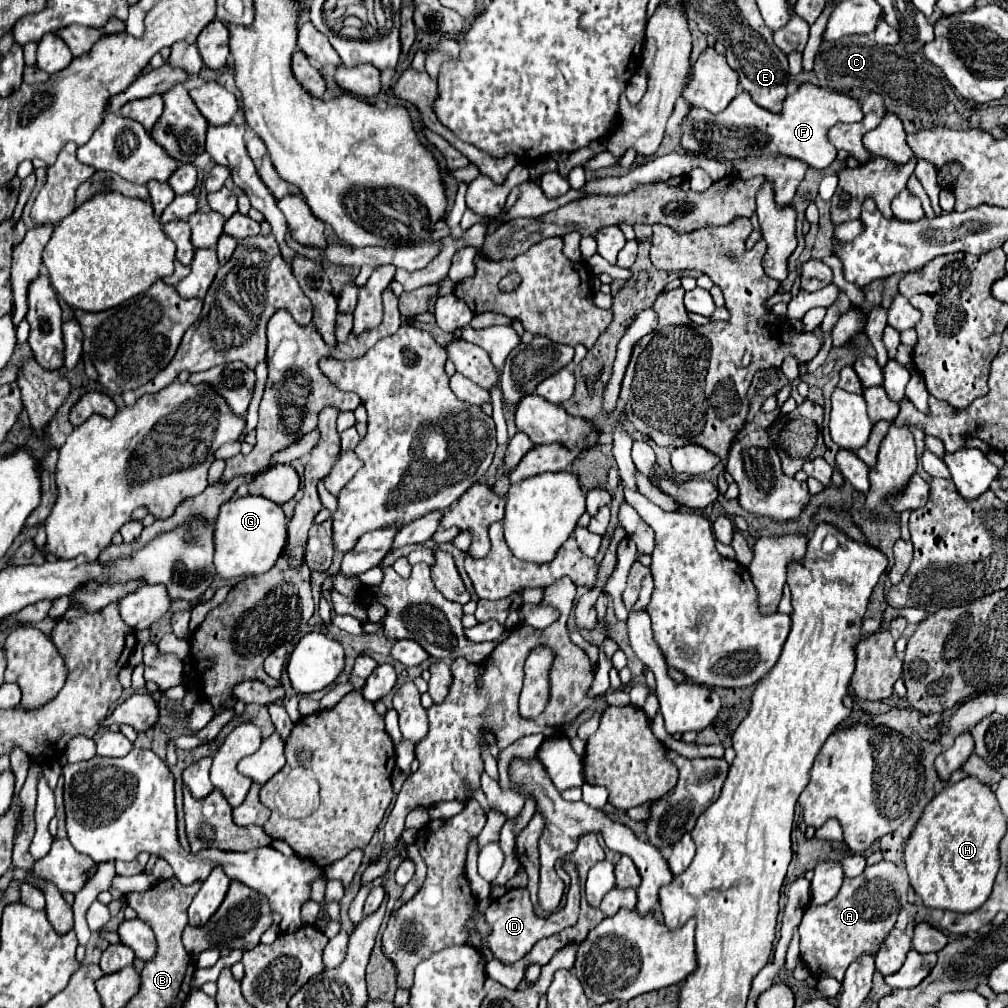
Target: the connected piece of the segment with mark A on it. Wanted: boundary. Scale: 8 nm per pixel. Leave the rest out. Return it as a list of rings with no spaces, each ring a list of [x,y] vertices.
[[[880,861],[880,863],[872,865],[872,867],[866,867],[864,873],[854,877],[854,879],[844,877],[842,887],[840,887],[838,895],[832,901],[822,903],[822,905],[810,905],[808,911],[804,913],[804,919],[802,919],[802,923],[798,927],[798,933],[800,933],[800,959],[804,961],[804,965],[812,971],[812,975],[816,979],[834,977],[834,979],[842,981],[844,971],[848,969],[850,963],[860,959],[864,953],[878,953],[884,939],[888,937],[888,933],[896,925],[898,911],[900,911],[900,899],[898,899],[896,865],[894,863]]]

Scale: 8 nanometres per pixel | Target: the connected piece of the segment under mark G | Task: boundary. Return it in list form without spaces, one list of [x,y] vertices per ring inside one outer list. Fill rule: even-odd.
[[[256,495],[230,499],[220,507],[220,515],[214,523],[216,577],[236,579],[254,573],[266,573],[284,551],[284,545],[286,545],[286,517],[274,501]]]

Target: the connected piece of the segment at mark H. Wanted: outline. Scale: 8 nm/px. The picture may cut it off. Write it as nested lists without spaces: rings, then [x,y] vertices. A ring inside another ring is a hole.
[[[964,777],[962,781],[942,789],[930,803],[924,807],[922,817],[918,819],[914,831],[904,841],[904,863],[910,877],[910,885],[926,907],[950,909],[950,911],[976,911],[986,903],[986,897],[992,893],[994,877],[998,871],[998,845],[1006,833],[1006,819],[998,809],[996,795],[984,783],[974,777]]]

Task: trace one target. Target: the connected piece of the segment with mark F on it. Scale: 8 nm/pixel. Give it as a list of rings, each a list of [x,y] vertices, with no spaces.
[[[802,83],[794,95],[788,95],[780,113],[756,105],[750,93],[742,91],[722,113],[716,115],[706,109],[692,107],[682,119],[682,147],[690,155],[704,155],[708,159],[730,163],[742,161],[748,155],[780,153],[802,159],[814,169],[826,169],[836,159],[836,149],[826,137],[828,129],[838,121],[854,123],[860,119],[862,109],[852,97],[812,83]]]

